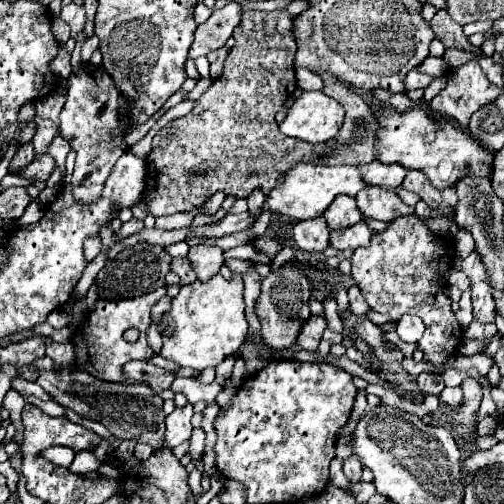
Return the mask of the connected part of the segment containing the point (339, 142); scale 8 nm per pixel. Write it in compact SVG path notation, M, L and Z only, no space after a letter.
M284 9L243 11L241 23L233 31L237 43L229 49L221 77L215 79L189 115L175 121L177 131L173 135L161 129L153 137L153 151L147 157L149 177L143 191L143 197L149 199L149 213L161 217L191 211L217 191L247 197L253 189L261 187L267 195L277 179L299 161L319 165L363 165L377 159L375 109L361 95L352 93L346 84L325 72L319 73L324 83L323 93L339 101L345 109L343 127L337 137L311 145L279 131L275 115L285 99L293 94L289 93L288 86L293 84L291 90L297 89L293 63L297 44L292 26L293 16Z

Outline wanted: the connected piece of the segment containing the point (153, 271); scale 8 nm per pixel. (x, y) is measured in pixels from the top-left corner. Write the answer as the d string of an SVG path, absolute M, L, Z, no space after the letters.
M141 241L133 247L127 247L117 257L109 259L105 263L105 267L97 273L97 277L95 277L97 295L103 301L119 301L119 299L129 299L129 297L151 293L165 285L165 275L169 271L169 263L171 263L171 257L165 251L165 247L161 247L161 245L151 245L151 243Z

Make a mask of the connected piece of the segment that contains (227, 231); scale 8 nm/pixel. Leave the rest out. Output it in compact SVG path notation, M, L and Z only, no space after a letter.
M239 213L239 215L225 215L225 219L221 223L217 223L215 227L197 227L193 229L187 237L223 237L223 235L231 235L243 229L249 229L253 225L255 219L249 219L247 213Z

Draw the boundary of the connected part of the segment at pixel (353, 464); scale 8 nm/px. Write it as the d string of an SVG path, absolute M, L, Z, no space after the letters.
M351 455L351 457L345 459L345 463L343 463L343 473L345 473L345 477L347 477L351 483L355 483L355 481L361 479L361 461L357 459L357 455Z

